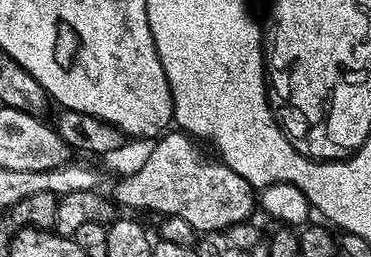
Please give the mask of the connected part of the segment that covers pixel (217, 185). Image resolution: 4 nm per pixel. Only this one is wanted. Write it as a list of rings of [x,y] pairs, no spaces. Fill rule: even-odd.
[[[169,131],[156,138],[157,146],[138,167],[137,173],[123,178],[114,187],[112,200],[125,211],[150,209],[153,213],[161,213],[162,218],[187,219],[187,223],[191,223],[201,235],[246,224],[252,218],[249,216],[253,209],[255,213],[253,186],[220,160],[205,161],[204,155],[193,144],[194,138],[184,131]]]

